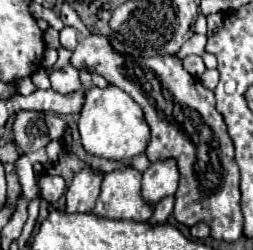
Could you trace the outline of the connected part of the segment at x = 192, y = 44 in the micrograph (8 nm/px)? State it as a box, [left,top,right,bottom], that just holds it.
[177,34,207,60]

